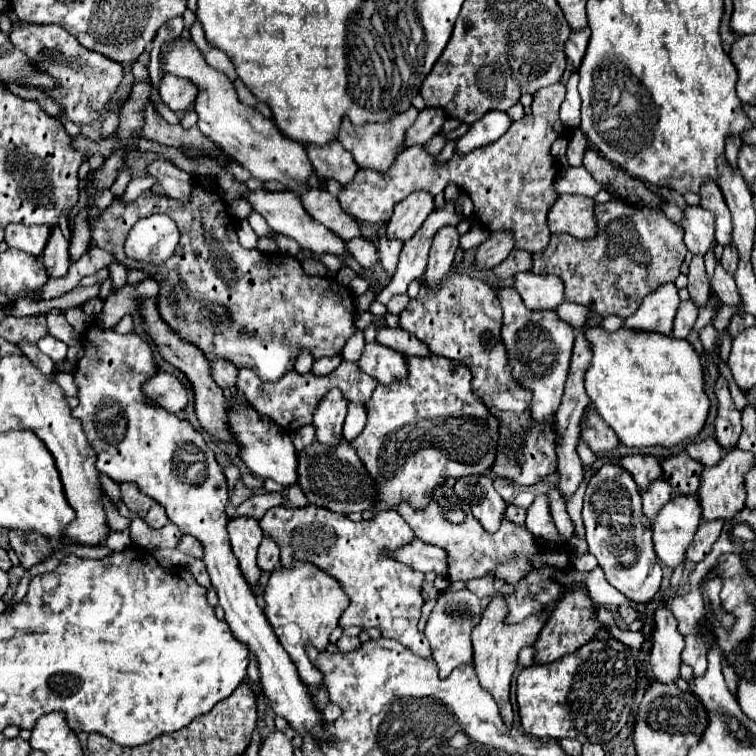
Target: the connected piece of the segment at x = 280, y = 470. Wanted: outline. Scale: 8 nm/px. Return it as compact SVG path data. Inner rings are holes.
M230 404L232 416L230 416L230 430L234 432L236 440L242 444L240 458L242 462L260 478L272 478L282 486L296 486L298 484L298 460L296 460L296 448L290 440L288 432L282 432L280 426L276 426L266 416L260 416L252 406L240 408L238 404Z

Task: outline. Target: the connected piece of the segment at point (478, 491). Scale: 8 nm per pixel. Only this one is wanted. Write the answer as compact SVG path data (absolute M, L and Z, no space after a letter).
M466 476L452 482L456 496L462 500L472 494L472 514L482 522L488 532L496 532L500 528L502 512L506 510L506 502L494 490L490 476Z

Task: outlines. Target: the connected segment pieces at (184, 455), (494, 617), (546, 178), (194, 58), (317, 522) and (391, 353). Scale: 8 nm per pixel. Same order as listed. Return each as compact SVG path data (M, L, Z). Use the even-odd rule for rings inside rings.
M96 324L82 334L82 346L84 356L76 362L74 370L80 402L72 410L72 416L82 422L82 430L96 452L96 468L116 482L136 482L144 494L166 508L166 516L182 534L200 540L204 548L202 560L208 568L212 586L218 592L220 606L226 612L226 622L234 638L246 644L250 654L258 660L262 690L272 710L276 716L286 718L294 730L324 738L324 720L314 708L314 700L302 684L294 662L284 648L280 648L264 610L230 550L226 532L228 516L224 512L228 488L214 452L188 420L178 420L174 414L162 412L158 404L152 404L152 400L144 396L142 384L158 372L150 344L134 332L118 334L114 328Z
M494 596L494 600L490 602L490 606L482 612L482 620L478 622L478 626L472 630L472 644L474 644L474 670L476 670L476 676L480 680L480 686L494 696L496 704L500 706L500 714L502 714L502 720L504 724L512 726L512 704L510 704L510 684L512 684L512 674L516 670L516 664L518 664L518 652L524 648L524 646L530 646L536 642L548 614L542 612L538 616L528 616L524 622L516 624L516 626L510 626L510 624L504 624L504 612L506 610L506 604L500 596Z
M564 82L540 88L532 100L532 112L520 120L514 120L512 128L508 128L504 136L468 154L454 152L448 162L436 162L436 156L430 154L422 144L414 144L398 156L386 174L358 170L356 178L338 194L340 206L358 222L384 224L390 220L392 208L408 194L424 190L436 196L452 182L472 198L474 218L490 232L510 232L514 238L514 248L532 254L542 252L550 240L546 214L552 200L556 200L556 192L552 190L556 168L550 156L550 146L558 138L570 136L568 126L560 120L558 114L564 98Z
M178 38L172 44L174 48L170 50L170 54L164 56L164 72L184 76L200 88L196 96L196 104L194 104L200 132L206 138L210 138L214 144L218 144L228 158L242 164L254 178L262 182L268 182L268 180L282 182L296 196L302 196L302 192L308 192L310 188L308 178L312 174L312 164L308 160L304 144L282 136L272 120L264 118L254 108L244 106L236 98L236 90L232 82L224 74L216 72L214 68L206 64L204 56L194 46L194 42L184 42Z
M308 504L304 508L274 506L260 520L260 528L268 532L280 546L282 566L290 568L296 560L310 562L316 568L330 572L340 588L350 598L350 606L340 620L340 626L380 628L384 638L394 638L410 648L416 656L432 658L428 638L418 632L418 618L424 598L420 594L424 574L400 564L392 558L400 546L410 544L416 534L396 510L378 512L372 520L352 522L344 514ZM400 624L400 628L396 628Z
M378 342L366 344L358 366L380 384L392 384L392 380L404 380L404 376L408 376L408 360L400 352Z

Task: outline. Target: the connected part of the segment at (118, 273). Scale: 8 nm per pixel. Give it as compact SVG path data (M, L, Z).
M112 262L112 264L108 266L108 270L110 270L110 276L112 276L112 280L114 280L114 290L126 284L126 268L124 268L124 266L120 266L118 262Z

